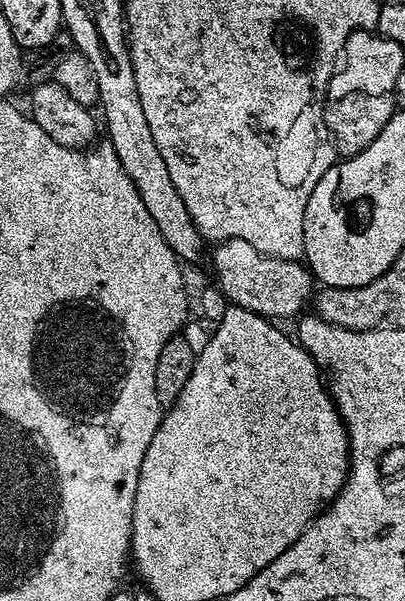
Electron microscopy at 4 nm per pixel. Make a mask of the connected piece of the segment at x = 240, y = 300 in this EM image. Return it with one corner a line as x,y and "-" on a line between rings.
223,239
215,247
216,286
231,304
265,315
271,321
282,321
278,319
297,316
303,310
301,307
311,302
316,280
301,262
261,255
248,241
239,239

